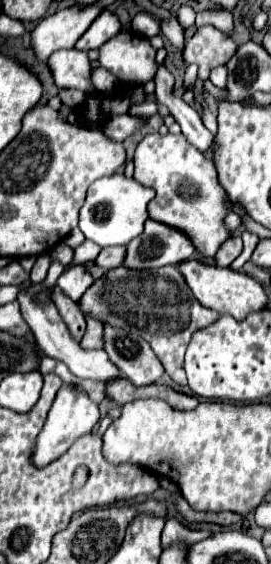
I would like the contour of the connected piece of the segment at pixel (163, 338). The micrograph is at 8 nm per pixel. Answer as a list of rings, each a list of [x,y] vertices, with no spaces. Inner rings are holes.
[[[124,265],[110,269],[104,277],[96,279],[90,285],[90,289],[78,301],[78,305],[86,317],[94,317],[104,325],[114,325],[114,329],[136,331],[142,339],[146,339],[152,345],[166,373],[178,385],[186,385],[182,365],[184,365],[184,351],[190,343],[192,333],[214,323],[220,317],[220,313],[214,313],[212,309],[198,305],[184,277],[174,265],[166,265],[152,271],[126,269]]]

